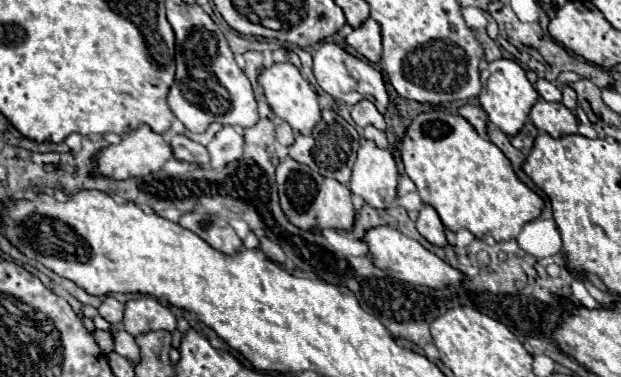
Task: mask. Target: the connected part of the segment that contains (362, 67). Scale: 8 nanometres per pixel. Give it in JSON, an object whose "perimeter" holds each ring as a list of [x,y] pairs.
{"perimeter":[[[324,42],[314,52],[314,76],[316,76],[316,82],[322,86],[322,90],[326,90],[332,98],[340,98],[346,104],[356,104],[364,98],[364,100],[370,100],[380,110],[380,114],[388,110],[390,100],[388,100],[382,74],[368,60],[356,58],[354,54],[346,52],[334,42]]]}

